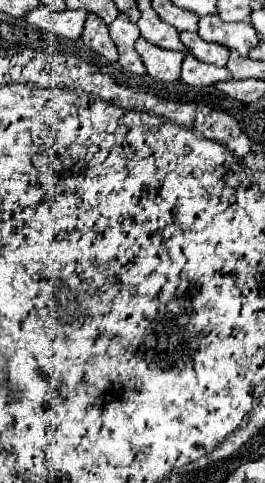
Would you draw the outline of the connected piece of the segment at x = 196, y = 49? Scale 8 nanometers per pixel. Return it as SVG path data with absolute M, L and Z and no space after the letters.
M180 32L182 42L186 44L186 48L202 62L210 62L214 66L226 66L226 58L230 56L230 50L226 46L218 46L214 42L206 42L202 40L198 34L192 32Z

